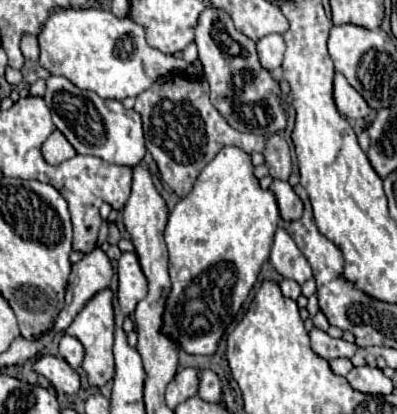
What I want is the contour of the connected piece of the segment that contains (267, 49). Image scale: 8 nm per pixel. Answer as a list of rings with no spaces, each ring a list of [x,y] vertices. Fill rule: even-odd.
[[[268,34],[258,40],[258,56],[264,68],[268,70],[274,70],[282,64],[284,50],[286,50],[286,44],[284,44],[282,34]]]

